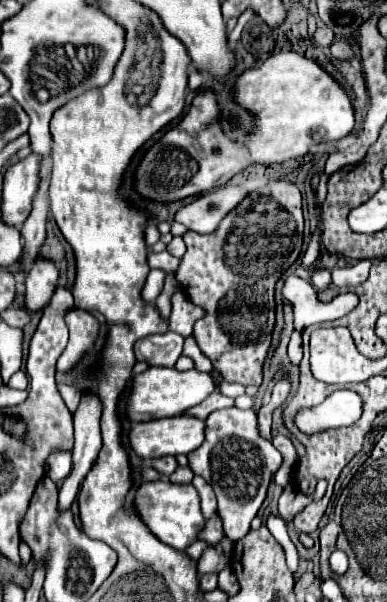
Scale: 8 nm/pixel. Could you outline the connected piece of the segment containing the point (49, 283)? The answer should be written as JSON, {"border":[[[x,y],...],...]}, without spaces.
{"border":[[[36,262],[24,280],[26,292],[24,292],[24,306],[28,312],[36,314],[46,308],[48,300],[52,298],[56,286],[58,286],[58,268],[52,262]]]}

